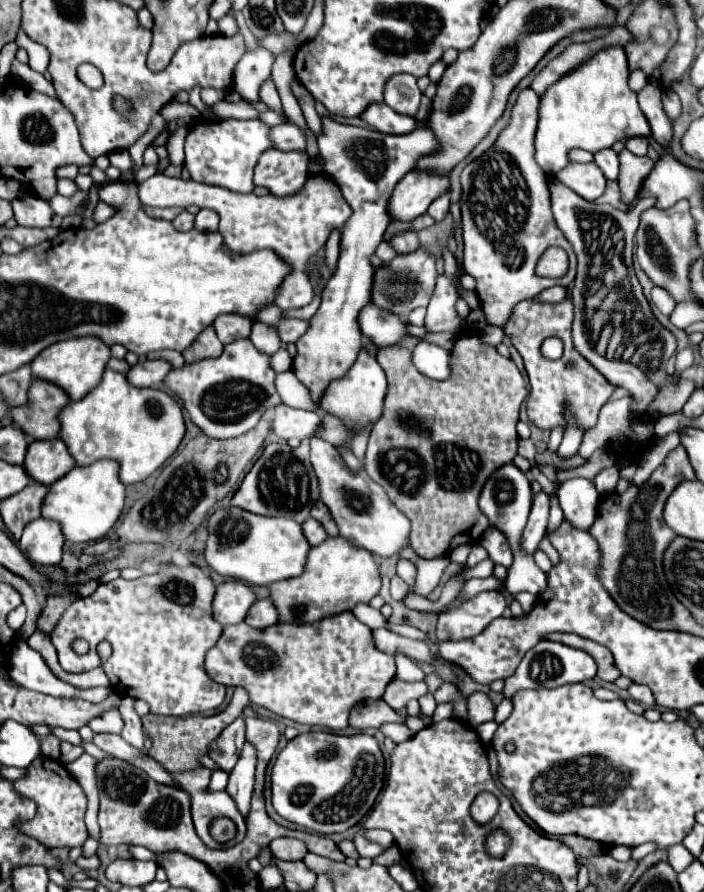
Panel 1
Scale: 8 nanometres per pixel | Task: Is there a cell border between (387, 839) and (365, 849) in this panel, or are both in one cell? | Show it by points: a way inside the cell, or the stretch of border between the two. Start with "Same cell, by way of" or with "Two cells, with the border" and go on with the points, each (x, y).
Two cells, with the border (362, 831), (364, 833), (364, 837), (367, 840), (370, 840), (371, 842), (374, 842), (375, 844), (382, 846), (384, 849)

